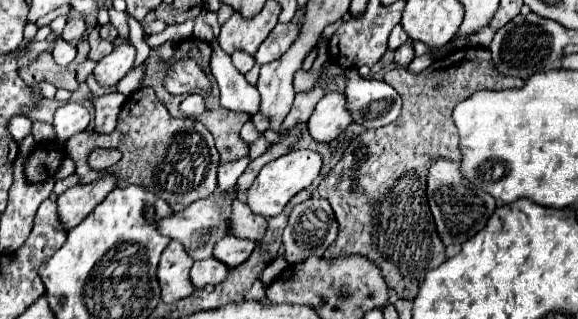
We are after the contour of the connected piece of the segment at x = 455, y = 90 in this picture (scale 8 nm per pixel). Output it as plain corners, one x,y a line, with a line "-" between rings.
465,46
465,48
453,50
447,56
435,60
435,64
431,64
427,70
419,74
413,74
407,68
387,70
383,80
391,84
405,98
401,116
389,126
381,126
377,130
365,130
361,136
357,136
347,146
337,166
323,178
317,190
313,192
313,196
329,200
333,206
335,218
339,222
337,240
325,250
325,258
335,258
343,254
367,256
371,262
375,262
383,270
383,276
389,288
397,290
399,298
415,298
425,274
447,260
445,246
437,236
435,222
427,206
425,190
427,190
429,166
437,162
437,158
447,158
453,162
461,160
457,128
451,120
453,104
461,102
463,98
469,98
475,90
519,88
523,86
523,80
501,76
493,68
489,50
481,46

